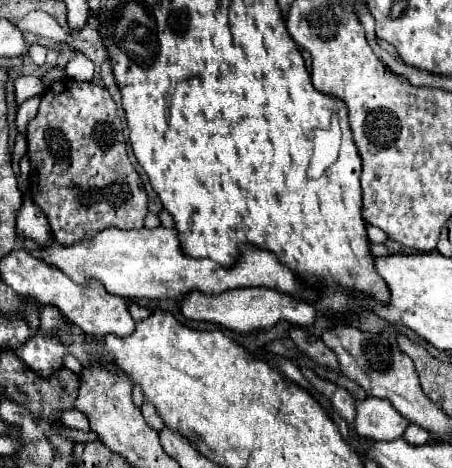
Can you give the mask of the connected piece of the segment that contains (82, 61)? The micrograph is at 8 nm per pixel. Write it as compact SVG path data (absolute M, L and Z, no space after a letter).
M77 52L77 54L69 60L65 72L67 72L69 78L73 78L73 80L77 80L77 82L91 82L91 78L93 78L93 62L91 62L85 54Z

